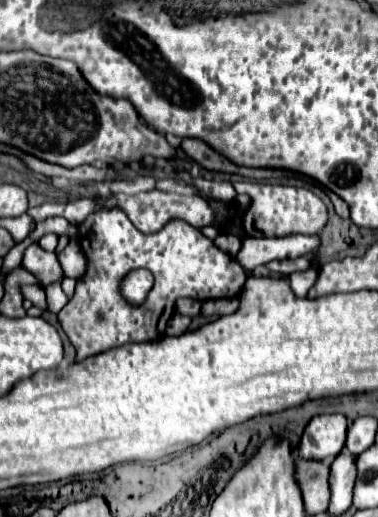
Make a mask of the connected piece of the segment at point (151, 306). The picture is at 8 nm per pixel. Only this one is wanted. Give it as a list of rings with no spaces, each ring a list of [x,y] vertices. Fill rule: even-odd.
[[[113,208],[113,210],[99,210],[87,216],[83,224],[79,224],[79,244],[85,252],[87,258],[87,270],[85,274],[77,280],[75,296],[67,302],[67,306],[57,314],[59,324],[63,326],[63,332],[71,340],[71,344],[77,350],[77,360],[83,360],[87,356],[105,352],[109,348],[127,344],[127,342],[147,342],[165,336],[165,326],[167,320],[173,316],[175,310],[175,300],[181,296],[195,298],[195,300],[213,300],[213,298],[235,298],[241,294],[247,272],[239,268],[239,262],[219,250],[213,240],[205,238],[199,230],[193,230],[187,222],[173,220],[169,222],[163,230],[155,234],[143,234],[139,232],[131,220],[127,218],[125,212]],[[133,268],[147,268],[155,276],[155,286],[151,288],[147,300],[143,304],[131,304],[121,296],[121,280],[125,274]]]

